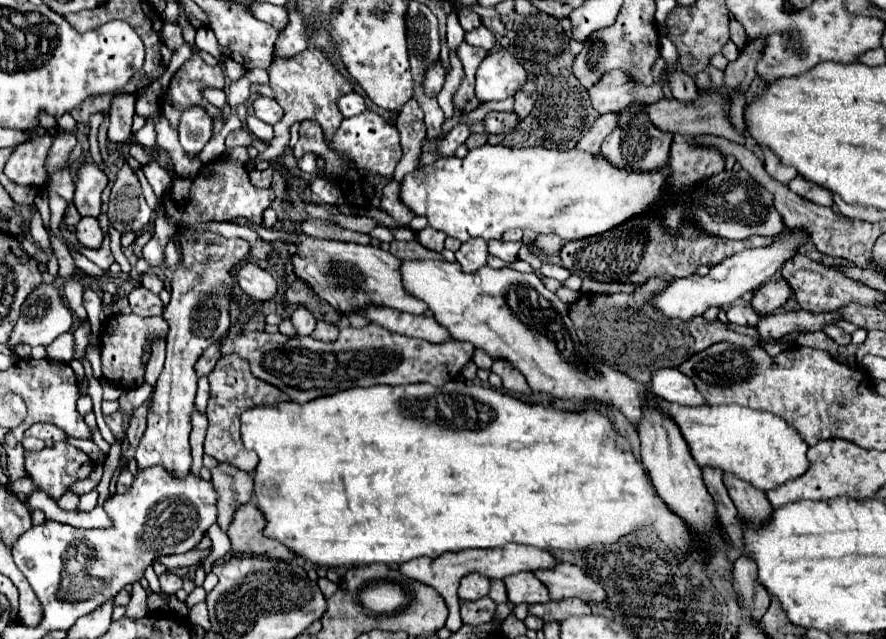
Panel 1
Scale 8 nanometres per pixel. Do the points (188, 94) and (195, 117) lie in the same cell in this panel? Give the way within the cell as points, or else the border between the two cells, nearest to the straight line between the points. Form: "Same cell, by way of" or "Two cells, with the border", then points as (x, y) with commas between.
Two cells, with the border (177, 129), (182, 112), (196, 104), (199, 104), (201, 105), (201, 107), (204, 107), (205, 111), (208, 111), (209, 115), (214, 119)

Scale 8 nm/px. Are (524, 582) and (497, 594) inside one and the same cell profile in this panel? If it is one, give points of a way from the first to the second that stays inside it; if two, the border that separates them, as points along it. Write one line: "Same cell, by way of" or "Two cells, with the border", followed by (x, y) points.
Two cells, with the border (503, 580), (506, 587), (509, 602)

